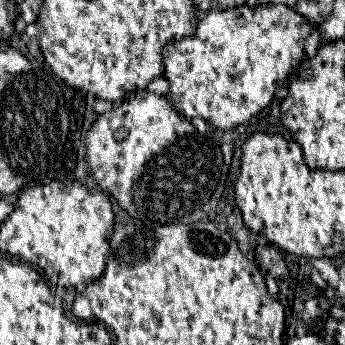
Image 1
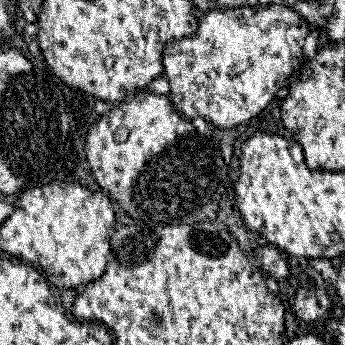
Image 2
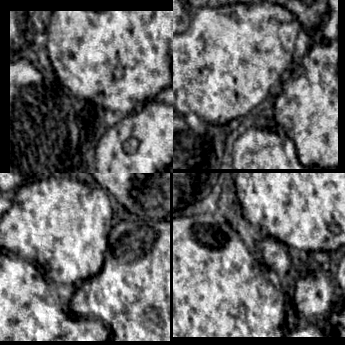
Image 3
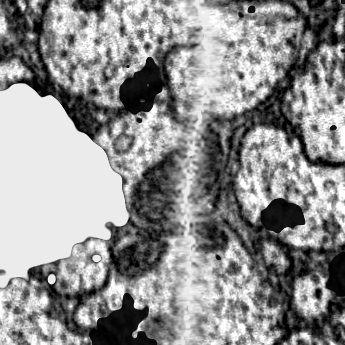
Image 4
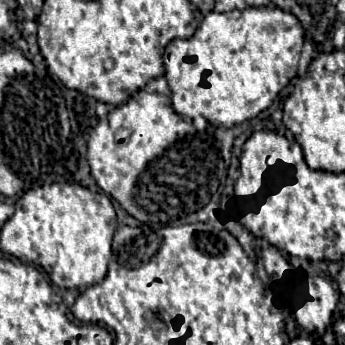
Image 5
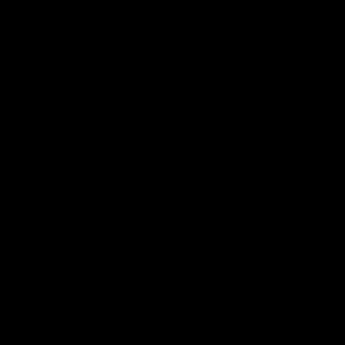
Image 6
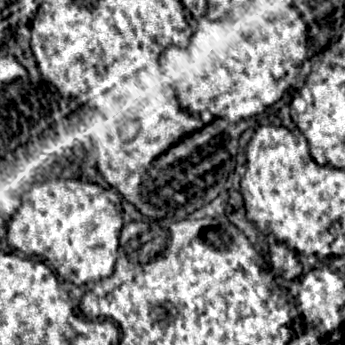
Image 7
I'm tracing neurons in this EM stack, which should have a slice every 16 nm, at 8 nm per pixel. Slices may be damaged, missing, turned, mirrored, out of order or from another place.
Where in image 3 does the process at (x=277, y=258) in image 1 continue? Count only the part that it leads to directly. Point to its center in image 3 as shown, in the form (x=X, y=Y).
(x=275, y=254)

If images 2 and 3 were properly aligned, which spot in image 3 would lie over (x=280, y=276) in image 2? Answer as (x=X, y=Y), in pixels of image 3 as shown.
(x=280, y=268)

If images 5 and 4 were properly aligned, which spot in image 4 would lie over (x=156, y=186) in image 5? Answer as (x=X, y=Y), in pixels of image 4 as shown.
(x=158, y=194)

